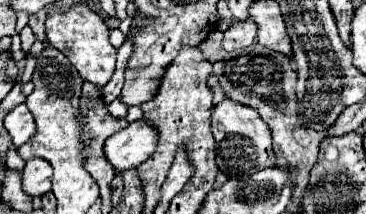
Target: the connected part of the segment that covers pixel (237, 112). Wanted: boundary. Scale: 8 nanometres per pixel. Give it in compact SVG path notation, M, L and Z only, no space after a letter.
M223 98L219 104L213 106L211 116L211 132L215 138L215 152L217 152L217 166L227 176L243 178L251 176L257 170L275 166L275 156L271 150L271 130L267 124L257 116L257 112L245 104L235 104L231 98Z

